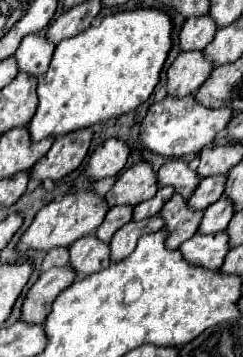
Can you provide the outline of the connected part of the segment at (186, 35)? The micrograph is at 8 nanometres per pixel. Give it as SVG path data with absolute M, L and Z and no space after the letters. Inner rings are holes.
M188 18L188 22L184 22L180 30L180 52L204 50L214 34L216 26L212 26L210 18Z

